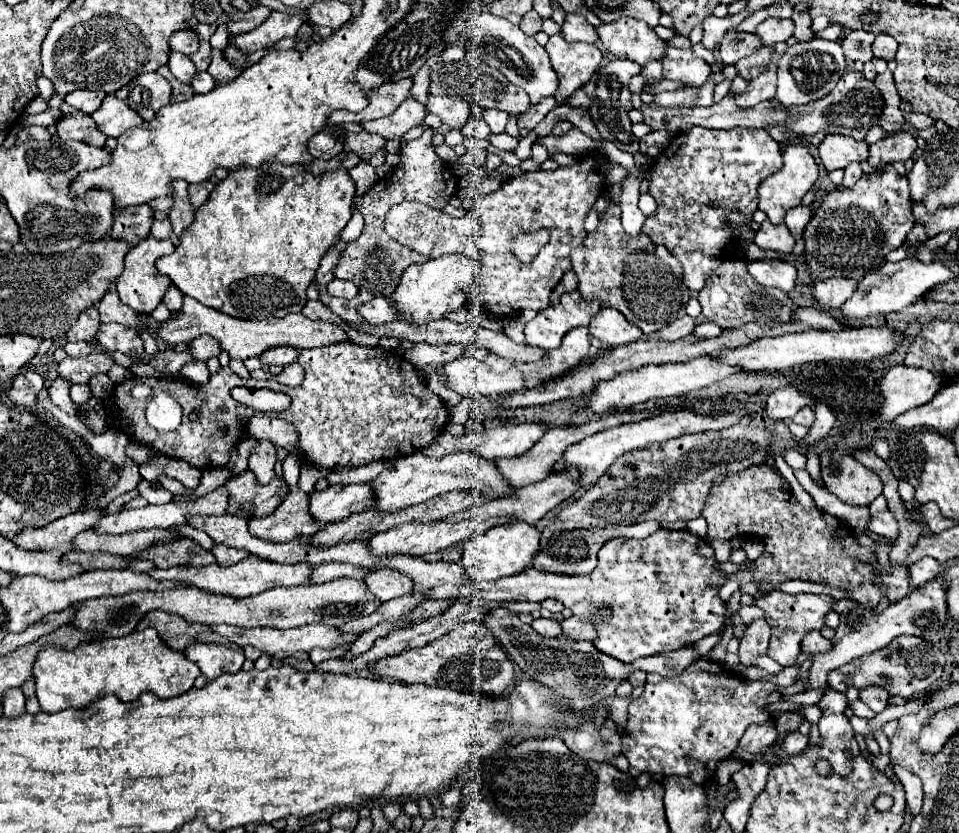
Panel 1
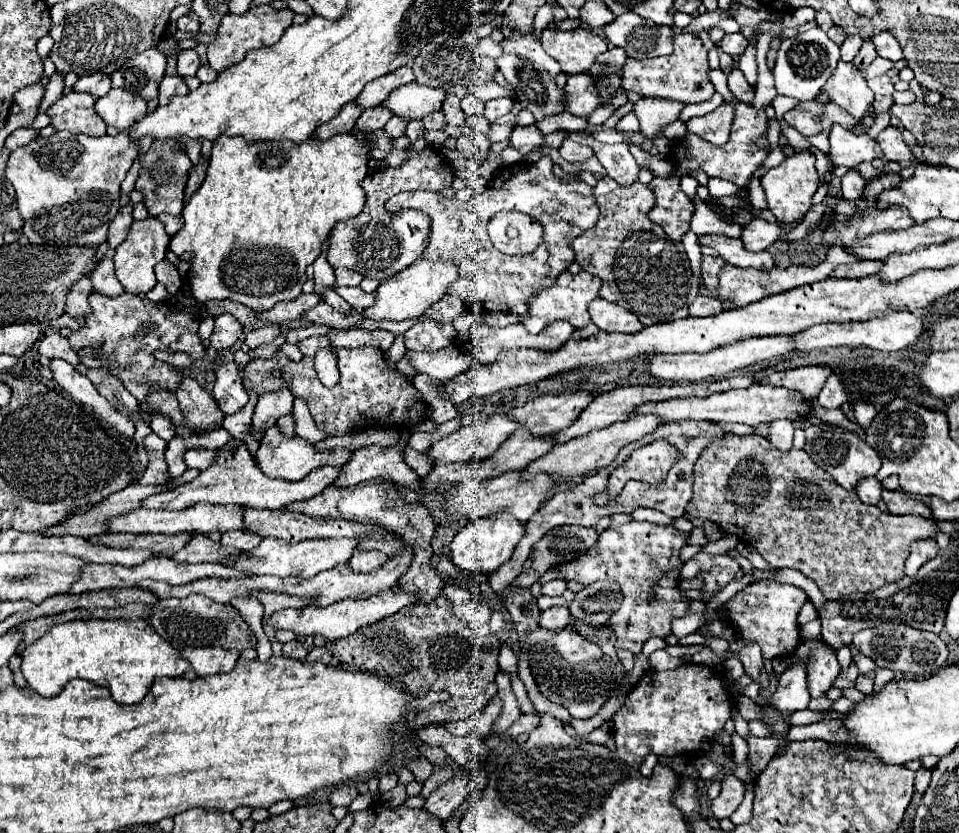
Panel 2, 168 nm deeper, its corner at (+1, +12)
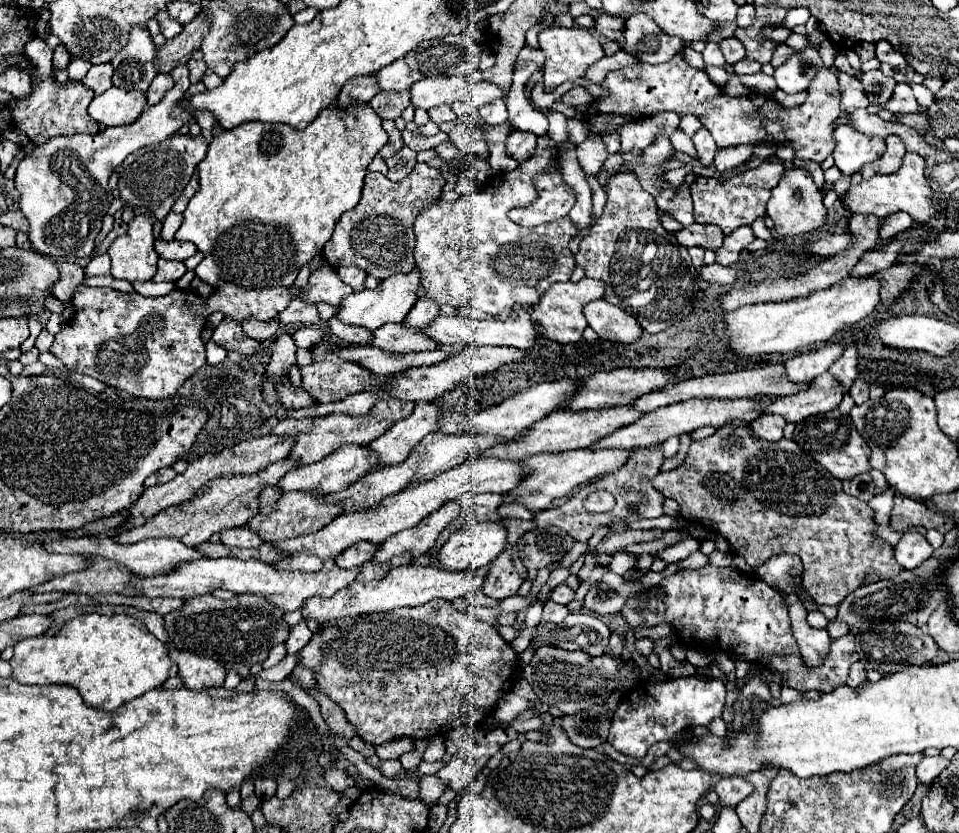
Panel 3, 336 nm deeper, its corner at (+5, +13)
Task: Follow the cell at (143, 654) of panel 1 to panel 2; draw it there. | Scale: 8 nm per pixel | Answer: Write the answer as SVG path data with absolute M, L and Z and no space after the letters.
M73 620L57 624L43 638L27 646L21 652L21 660L21 672L27 684L45 698L57 696L67 684L67 680L83 678L93 682L95 686L109 688L117 704L137 704L149 692L155 678L179 678L191 668L187 660L179 658L179 652L169 642L159 638L159 634L147 620Z

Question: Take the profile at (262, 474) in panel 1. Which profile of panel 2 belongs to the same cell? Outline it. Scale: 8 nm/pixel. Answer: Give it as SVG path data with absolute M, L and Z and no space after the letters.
M285 386L281 390L271 390L259 396L259 402L255 406L253 414L253 426L255 428L269 428L277 424L277 418L289 414L293 410L293 394Z

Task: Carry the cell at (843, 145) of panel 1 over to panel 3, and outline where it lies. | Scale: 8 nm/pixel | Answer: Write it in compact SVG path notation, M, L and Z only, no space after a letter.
M839 125L835 129L835 151L833 159L841 173L853 175L861 171L865 163L877 161L885 151L885 141L877 137L865 137L851 129L849 125Z

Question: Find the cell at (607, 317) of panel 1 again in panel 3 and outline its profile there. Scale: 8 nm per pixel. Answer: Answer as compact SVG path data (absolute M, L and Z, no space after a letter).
M597 299L585 305L585 317L589 327L607 341L633 343L641 337L643 329L633 315L607 303L605 299Z

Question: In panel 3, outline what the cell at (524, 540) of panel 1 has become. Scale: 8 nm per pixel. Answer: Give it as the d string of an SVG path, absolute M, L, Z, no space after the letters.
M471 519L453 531L439 549L439 561L449 571L491 565L507 545L507 527L501 521Z

